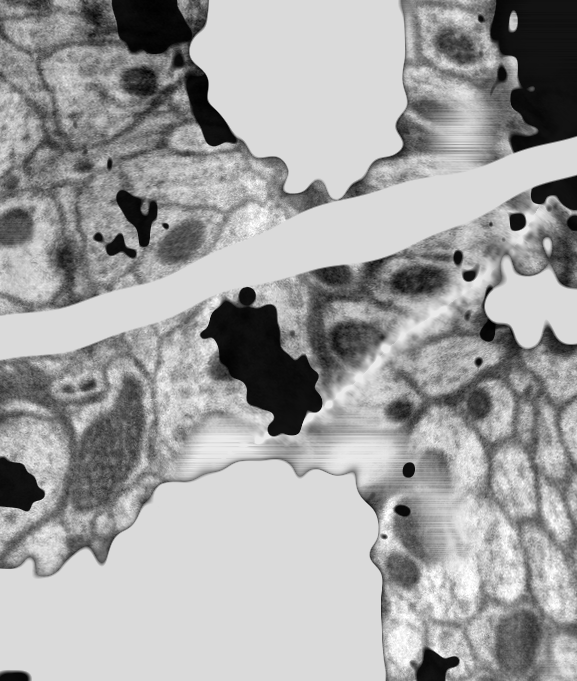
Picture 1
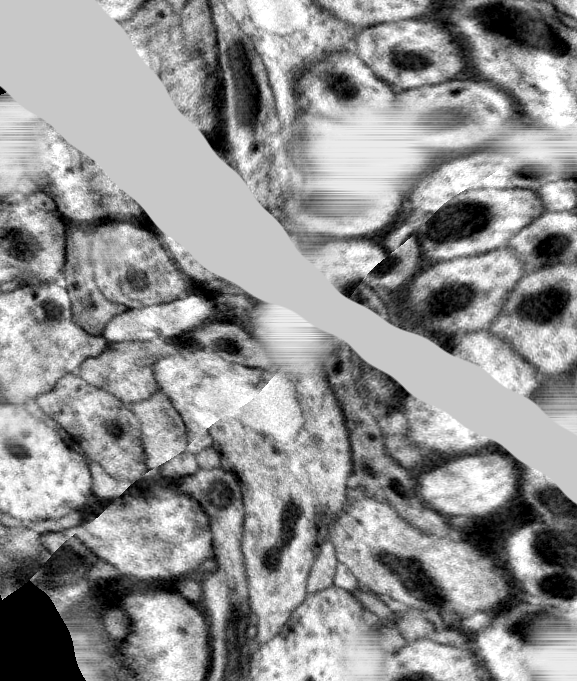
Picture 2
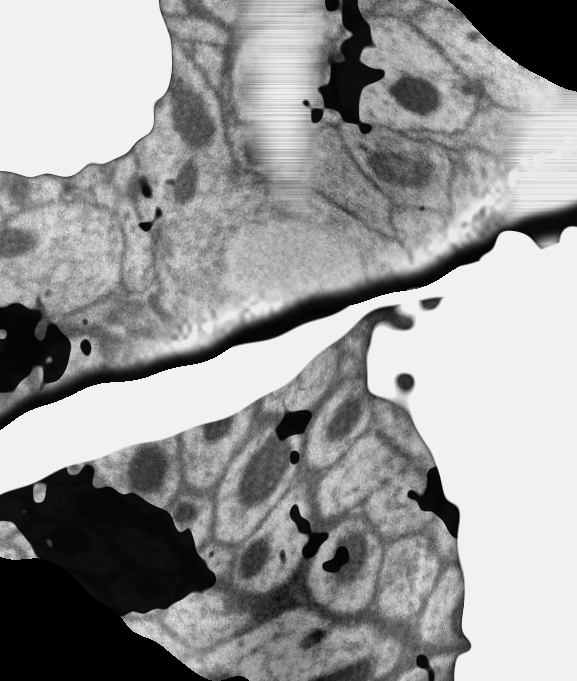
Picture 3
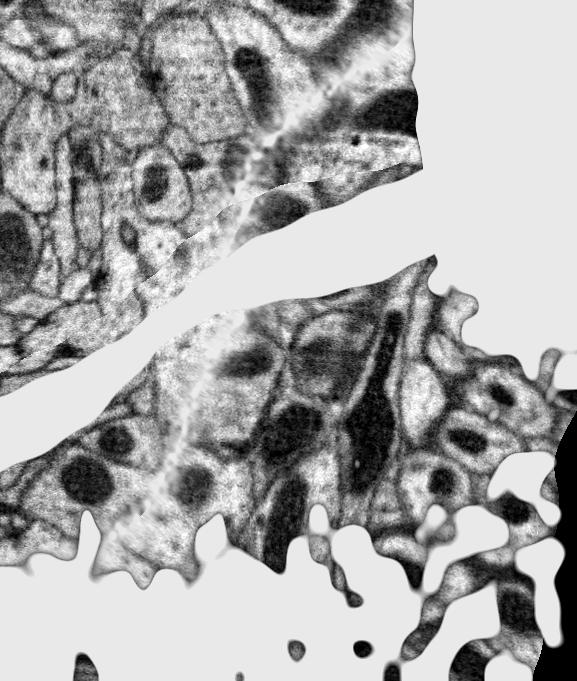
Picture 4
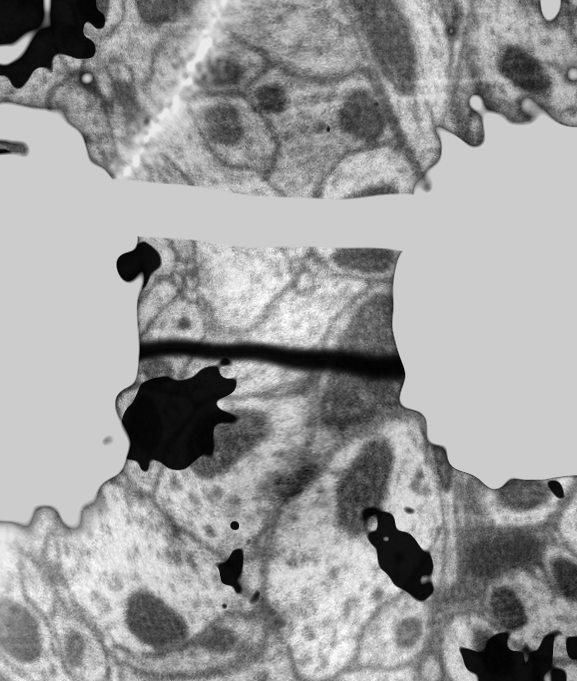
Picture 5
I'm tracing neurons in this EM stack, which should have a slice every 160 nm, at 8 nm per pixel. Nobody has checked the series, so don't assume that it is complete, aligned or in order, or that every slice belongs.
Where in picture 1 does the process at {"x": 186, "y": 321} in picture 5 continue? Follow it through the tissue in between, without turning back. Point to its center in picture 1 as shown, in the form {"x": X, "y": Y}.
{"x": 186, "y": 235}

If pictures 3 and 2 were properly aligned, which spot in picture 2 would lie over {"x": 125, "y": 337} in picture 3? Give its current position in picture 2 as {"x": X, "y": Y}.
{"x": 419, "y": 465}

